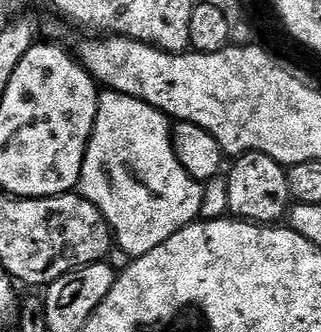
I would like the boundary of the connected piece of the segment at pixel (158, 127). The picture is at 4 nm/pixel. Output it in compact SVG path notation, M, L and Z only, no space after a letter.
M111 90L101 91L98 98L98 114L94 118L94 130L82 162L82 174L78 185L79 195L98 206L106 222L112 227L114 244L128 258L145 256L150 250L158 250L166 238L178 234L187 224L197 223L203 208L205 185L195 180L178 162L172 145L173 121L154 106Z

